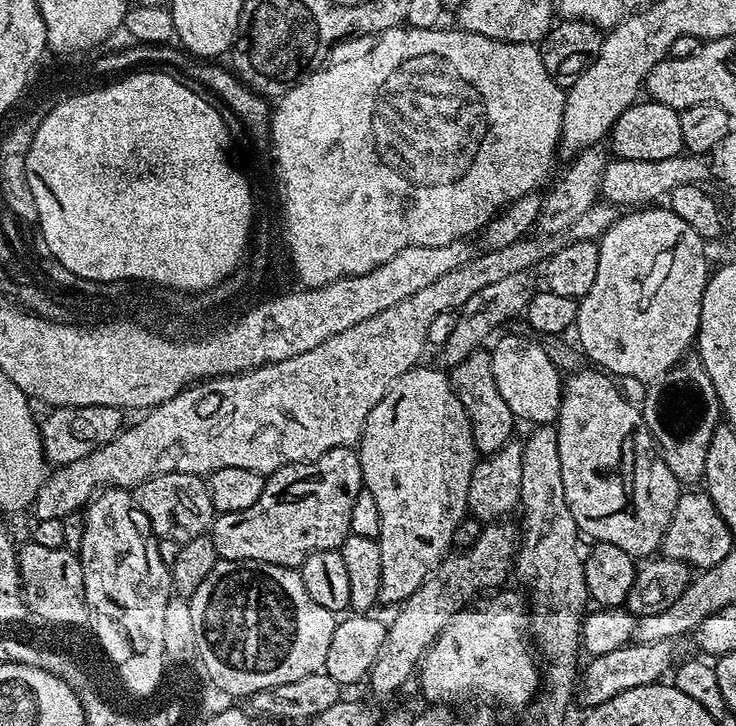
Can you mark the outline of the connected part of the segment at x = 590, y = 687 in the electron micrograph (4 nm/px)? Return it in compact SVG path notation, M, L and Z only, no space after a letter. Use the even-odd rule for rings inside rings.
M675 639L673 640L663 640L662 642L646 642L645 644L638 644L638 643L630 643L627 644L626 646L622 646L618 650L610 650L610 654L602 654L601 656L593 656L591 659L589 659L587 662L589 663L588 665L585 666L583 665L582 671L579 673L578 676L578 700L580 703L580 700L582 703L584 703L583 707L585 709L590 709L590 708L597 708L598 705L600 705L602 702L610 702L610 698L614 698L618 694L622 694L626 690L634 690L634 686L646 686L647 684L655 684L657 682L663 681L665 679L664 676L673 671L674 665L677 663L678 660L678 655L676 656L676 645L677 641Z

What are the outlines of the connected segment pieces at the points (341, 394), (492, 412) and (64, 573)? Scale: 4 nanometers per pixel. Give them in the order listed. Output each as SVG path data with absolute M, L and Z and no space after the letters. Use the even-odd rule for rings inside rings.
M529 234L522 240L510 242L510 246L488 248L481 256L480 253L473 255L462 266L450 270L450 274L442 274L442 278L418 290L418 294L402 298L398 306L390 306L390 310L382 310L382 314L374 314L374 318L366 318L366 322L358 322L358 326L350 326L350 330L342 330L342 334L334 334L334 338L318 342L318 346L314 346L314 350L306 350L306 354L294 354L294 358L263 364L250 372L209 378L185 387L165 404L157 404L145 411L137 424L128 424L108 443L93 447L85 457L53 467L44 477L44 485L36 495L35 519L63 520L65 516L80 512L93 496L105 488L133 490L144 480L152 480L158 475L185 472L204 478L209 472L230 466L271 474L287 464L317 460L331 448L355 445L364 433L364 419L374 406L378 406L388 387L421 363L420 355L424 348L429 347L426 330L436 315L463 308L466 301L478 294L478 290L486 290L486 286L494 286L494 282L510 278L510 274L528 272L535 264L536 267L543 265L558 251L561 243L560 236ZM212 396L216 396L213 408L208 405Z
M484 350L472 352L462 362L451 365L450 379L456 397L468 412L477 453L497 452L503 444L508 443L513 437L512 427L517 427L518 421L512 415L506 398L502 398L502 394L498 394L498 386L494 386L491 355Z
M25 542L19 545L16 561L20 571L20 589L24 591L24 600L33 617L36 615L48 624L88 624L86 590L77 553L65 547L51 548Z

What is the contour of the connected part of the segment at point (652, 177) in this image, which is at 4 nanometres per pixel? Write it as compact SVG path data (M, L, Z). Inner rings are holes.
M681 154L661 160L609 159L602 174L600 196L609 204L617 206L648 206L660 202L674 190L674 186L700 184L708 176L708 159L704 154Z

